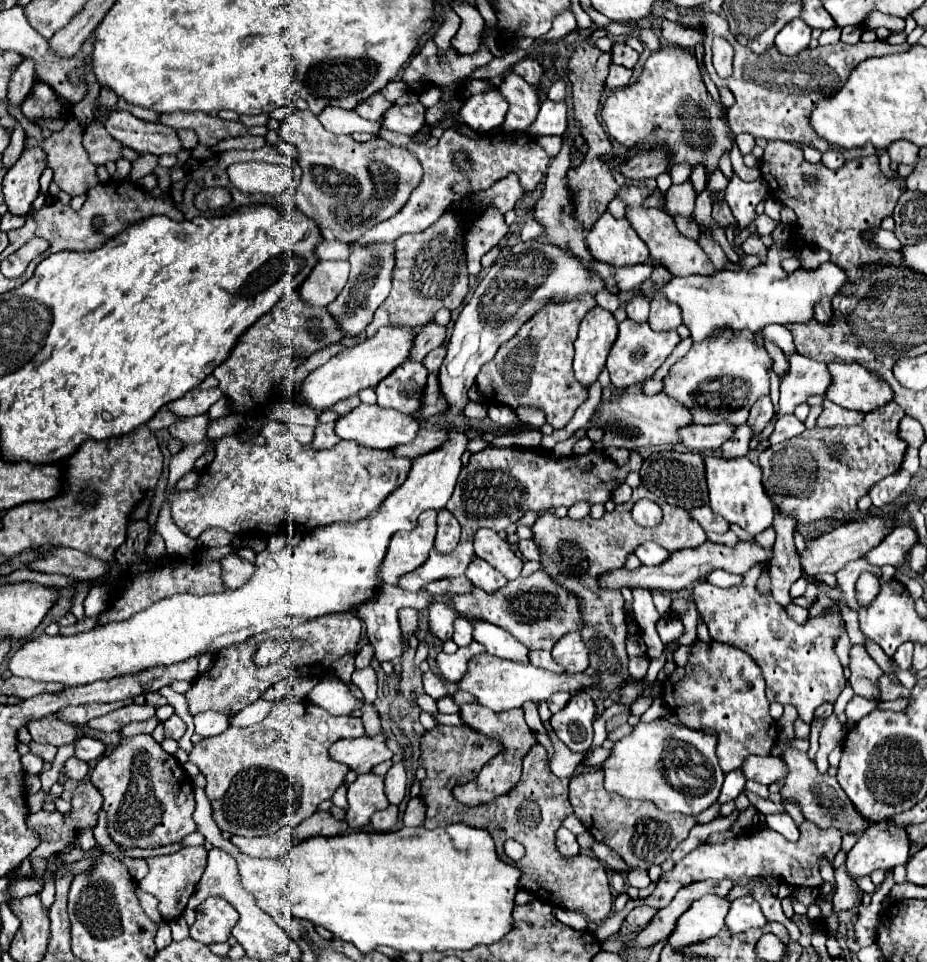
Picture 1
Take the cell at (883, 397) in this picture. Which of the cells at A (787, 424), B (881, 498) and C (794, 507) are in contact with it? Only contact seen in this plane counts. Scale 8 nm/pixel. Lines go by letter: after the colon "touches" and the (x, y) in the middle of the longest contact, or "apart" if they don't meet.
A: apart
B: apart
C: touches (879, 406)

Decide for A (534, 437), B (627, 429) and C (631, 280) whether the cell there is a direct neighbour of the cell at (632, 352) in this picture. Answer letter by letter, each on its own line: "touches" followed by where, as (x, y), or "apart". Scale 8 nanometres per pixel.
A: apart
B: touches (628, 386)
C: apart

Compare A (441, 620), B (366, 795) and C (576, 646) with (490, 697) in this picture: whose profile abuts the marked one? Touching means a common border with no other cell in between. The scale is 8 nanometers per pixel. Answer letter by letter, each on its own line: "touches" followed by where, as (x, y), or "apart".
A: apart
B: apart
C: touches (574, 673)

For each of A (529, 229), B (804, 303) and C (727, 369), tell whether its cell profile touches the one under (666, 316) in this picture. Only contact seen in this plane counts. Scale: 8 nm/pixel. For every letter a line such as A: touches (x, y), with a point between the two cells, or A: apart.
A: apart
B: touches (674, 306)
C: apart

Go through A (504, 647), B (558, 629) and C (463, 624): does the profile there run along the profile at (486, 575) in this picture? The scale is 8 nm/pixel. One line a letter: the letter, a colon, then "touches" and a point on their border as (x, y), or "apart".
A: apart
B: touches (490, 591)
C: apart

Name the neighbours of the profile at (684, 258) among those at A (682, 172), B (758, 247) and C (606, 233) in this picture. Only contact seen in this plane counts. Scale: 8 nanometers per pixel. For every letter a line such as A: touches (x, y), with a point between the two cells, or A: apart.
A: apart
B: apart
C: touches (639, 236)

